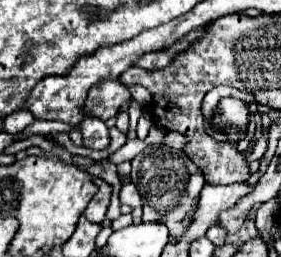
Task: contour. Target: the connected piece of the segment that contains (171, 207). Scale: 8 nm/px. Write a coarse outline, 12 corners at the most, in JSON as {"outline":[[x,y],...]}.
{"outline":[[167,145],[133,161],[143,221],[179,239],[205,185],[201,169]]}

